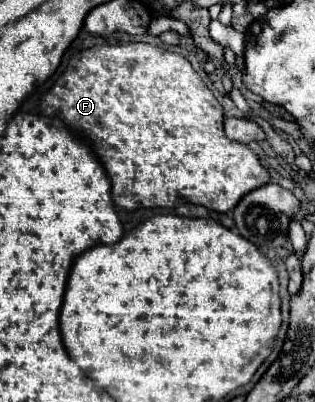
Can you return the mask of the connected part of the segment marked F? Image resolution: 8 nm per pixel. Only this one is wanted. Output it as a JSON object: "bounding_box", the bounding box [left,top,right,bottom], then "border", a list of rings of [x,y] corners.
{"bounding_box":[40,43,272,213],"border":[[[126,43],[126,45],[96,45],[92,49],[77,51],[69,48],[64,55],[68,53],[69,60],[62,73],[62,79],[58,77],[58,81],[54,83],[54,87],[42,97],[40,105],[46,109],[52,109],[54,113],[60,113],[60,117],[66,121],[68,127],[74,127],[74,131],[78,131],[82,137],[86,137],[94,149],[94,153],[98,155],[102,167],[106,169],[106,175],[110,179],[112,185],[112,201],[124,209],[138,209],[138,207],[178,207],[182,203],[194,203],[194,205],[202,205],[206,209],[218,211],[218,213],[230,213],[234,205],[238,205],[238,201],[248,195],[250,191],[266,185],[272,181],[270,173],[264,169],[264,165],[260,163],[258,155],[248,147],[242,145],[238,141],[232,141],[226,137],[224,129],[222,129],[222,121],[224,121],[224,111],[222,105],[218,103],[218,99],[212,95],[212,91],[204,85],[202,77],[194,71],[194,67],[190,65],[190,61],[186,57],[182,57],[180,53],[150,45],[150,43]]]}

